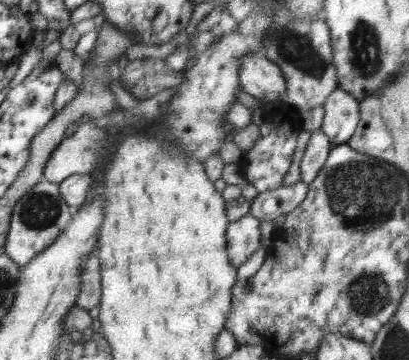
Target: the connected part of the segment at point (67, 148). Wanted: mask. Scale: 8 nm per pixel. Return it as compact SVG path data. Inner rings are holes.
M81 123L70 137L63 137L45 165L43 177L61 183L73 174L90 174L99 166L98 156L107 149L107 132L94 123Z

